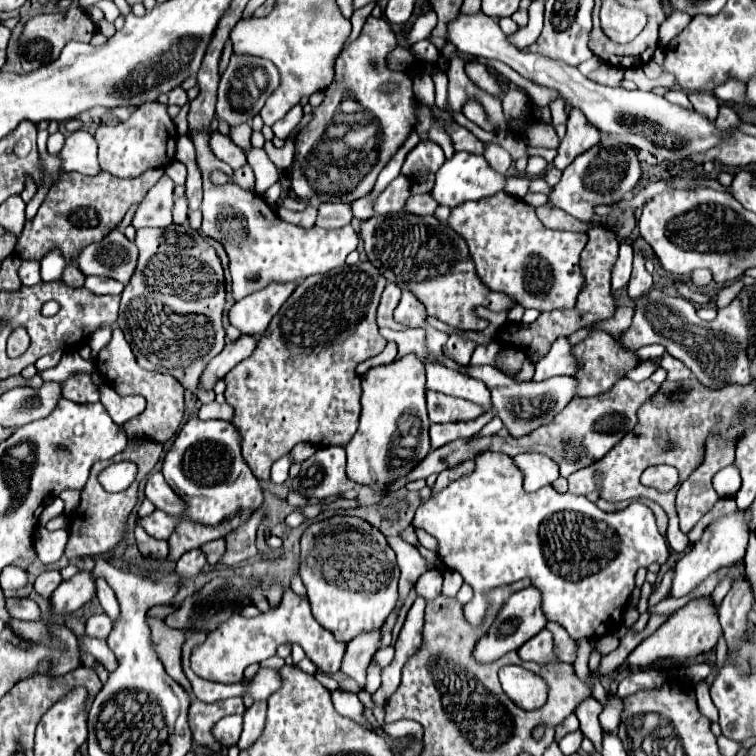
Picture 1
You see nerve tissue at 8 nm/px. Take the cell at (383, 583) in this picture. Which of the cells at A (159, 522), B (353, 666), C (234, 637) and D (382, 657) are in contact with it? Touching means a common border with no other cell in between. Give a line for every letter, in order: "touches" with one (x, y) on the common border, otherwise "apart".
A: apart
B: touches (362, 631)
C: touches (321, 624)
D: apart

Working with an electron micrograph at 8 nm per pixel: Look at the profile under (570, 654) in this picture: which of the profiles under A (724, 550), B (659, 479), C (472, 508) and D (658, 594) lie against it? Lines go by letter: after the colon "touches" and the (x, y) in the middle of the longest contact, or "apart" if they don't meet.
A: apart
B: apart
C: touches (565, 629)
D: apart

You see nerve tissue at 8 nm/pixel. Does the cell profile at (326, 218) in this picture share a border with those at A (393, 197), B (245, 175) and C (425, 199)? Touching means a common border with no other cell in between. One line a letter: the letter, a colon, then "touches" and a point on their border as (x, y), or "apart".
A: apart
B: apart
C: apart

